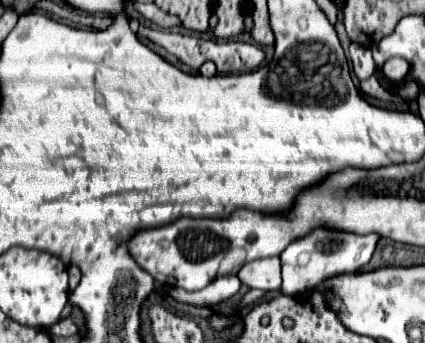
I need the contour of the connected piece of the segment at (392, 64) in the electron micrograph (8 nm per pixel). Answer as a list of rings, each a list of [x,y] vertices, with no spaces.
[[[391,58],[385,62],[385,66],[381,68],[383,74],[393,80],[393,82],[401,82],[407,74],[409,74],[409,64],[403,58]]]

